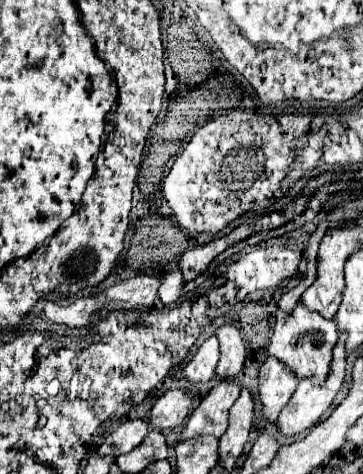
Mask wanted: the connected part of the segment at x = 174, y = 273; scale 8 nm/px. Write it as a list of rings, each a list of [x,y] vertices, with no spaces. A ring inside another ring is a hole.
[[[173,267],[165,277],[163,277],[163,283],[159,287],[159,299],[163,301],[163,305],[171,305],[179,299],[181,291],[185,287],[185,281],[183,281],[183,273],[179,267]]]

